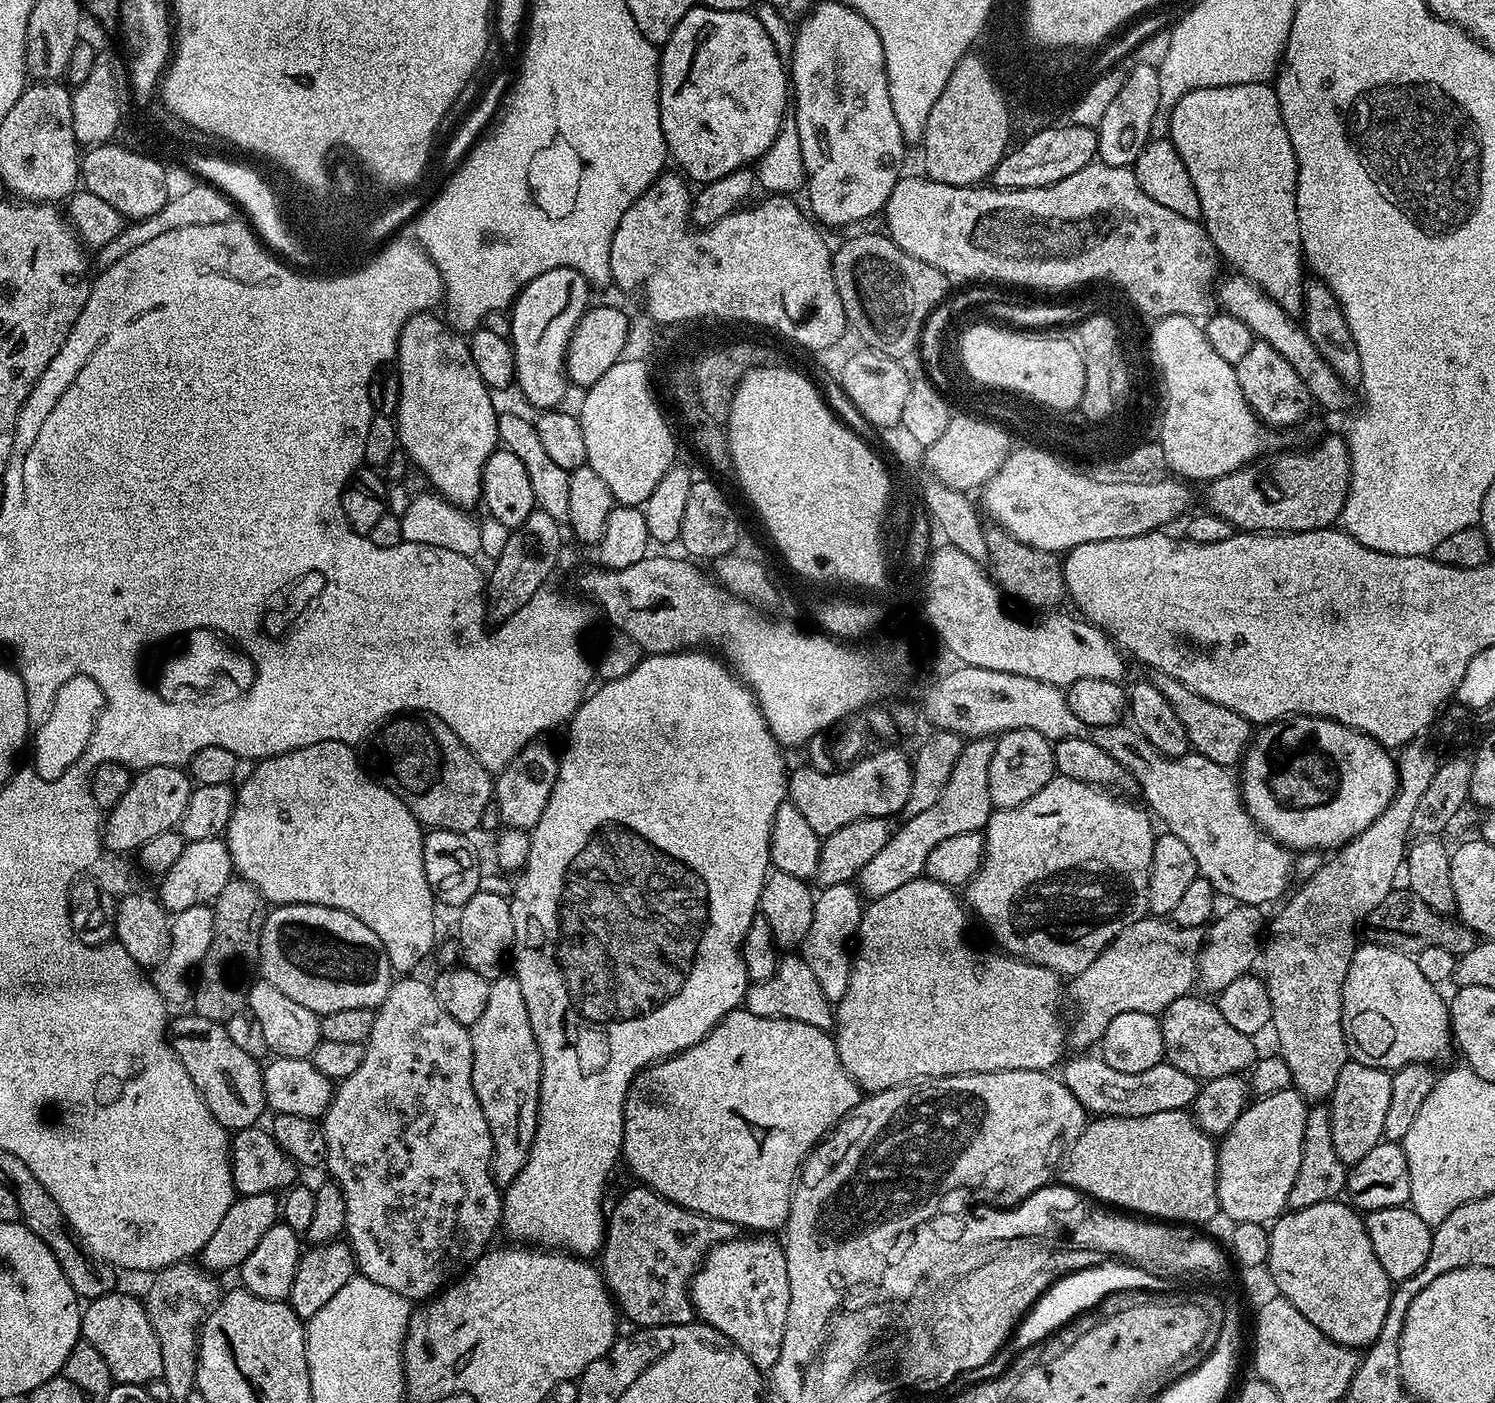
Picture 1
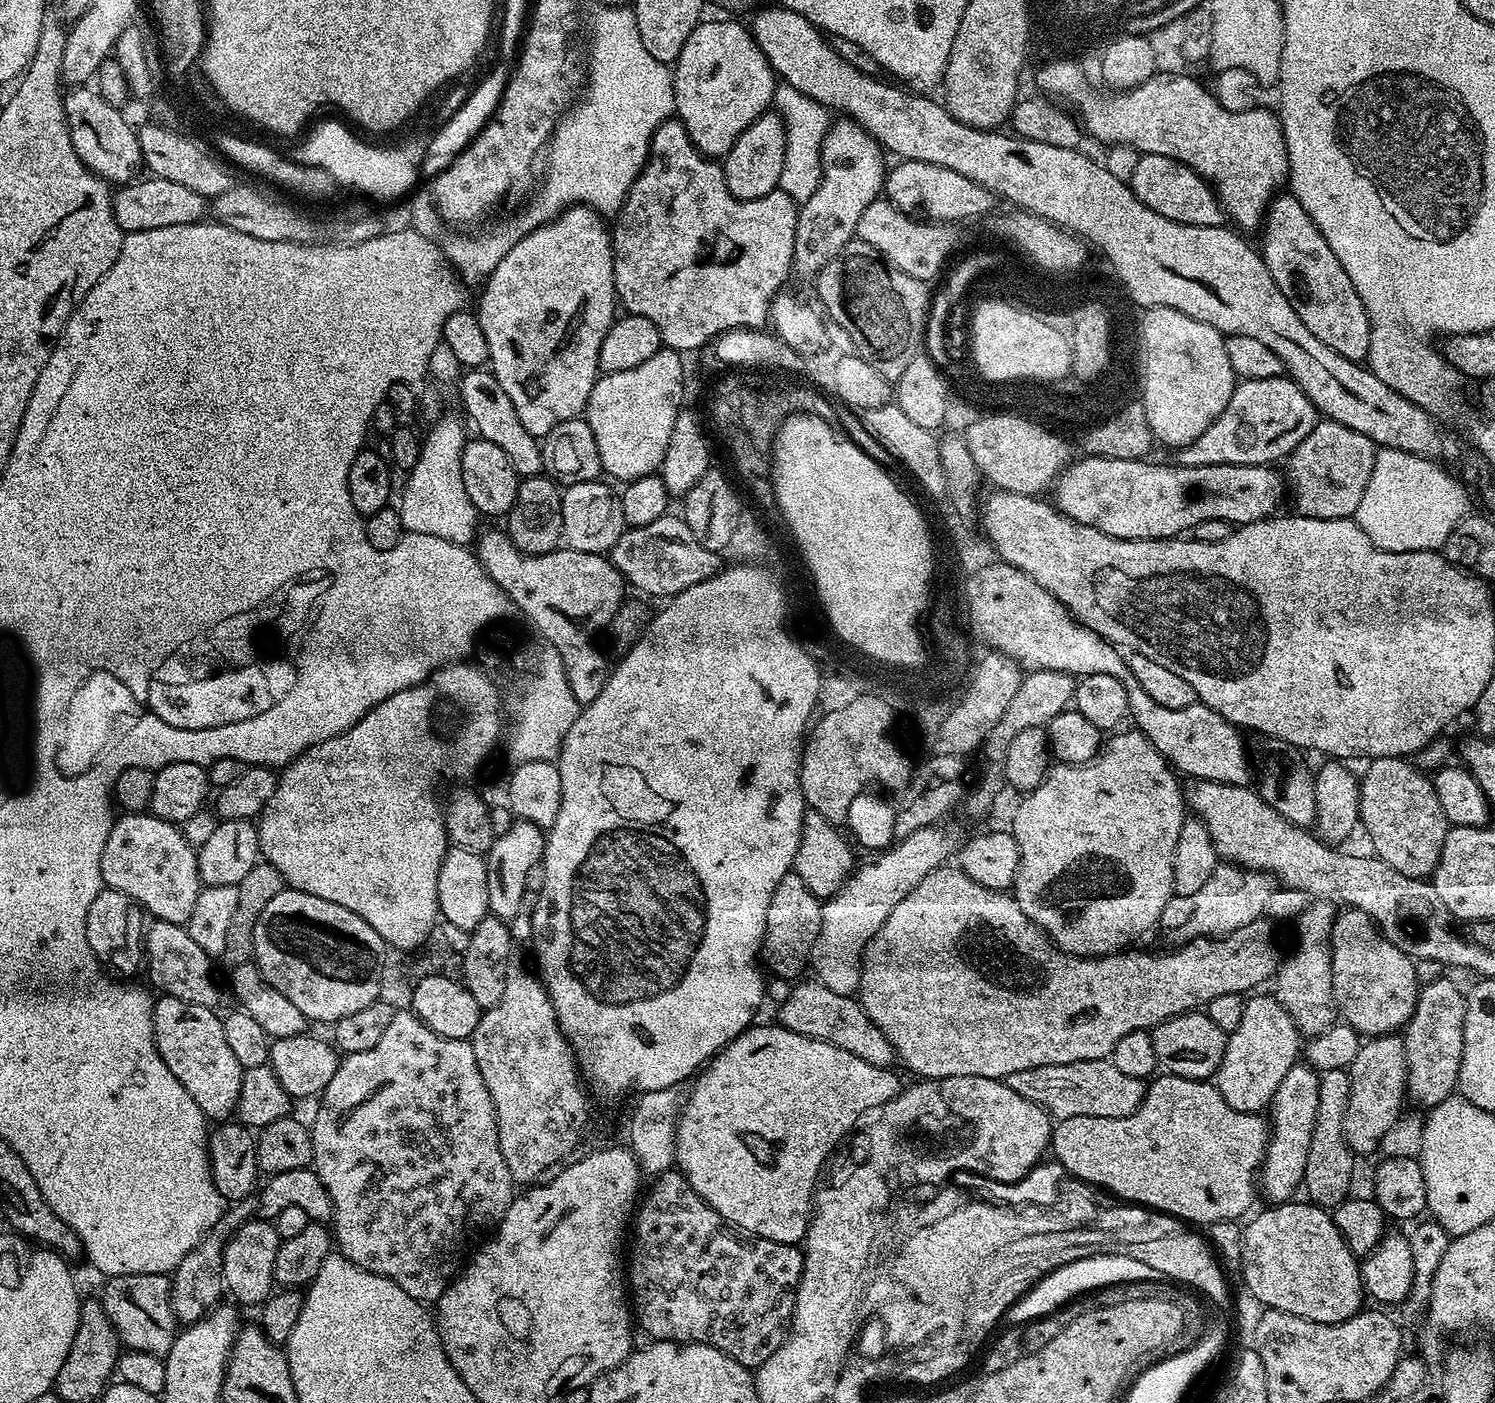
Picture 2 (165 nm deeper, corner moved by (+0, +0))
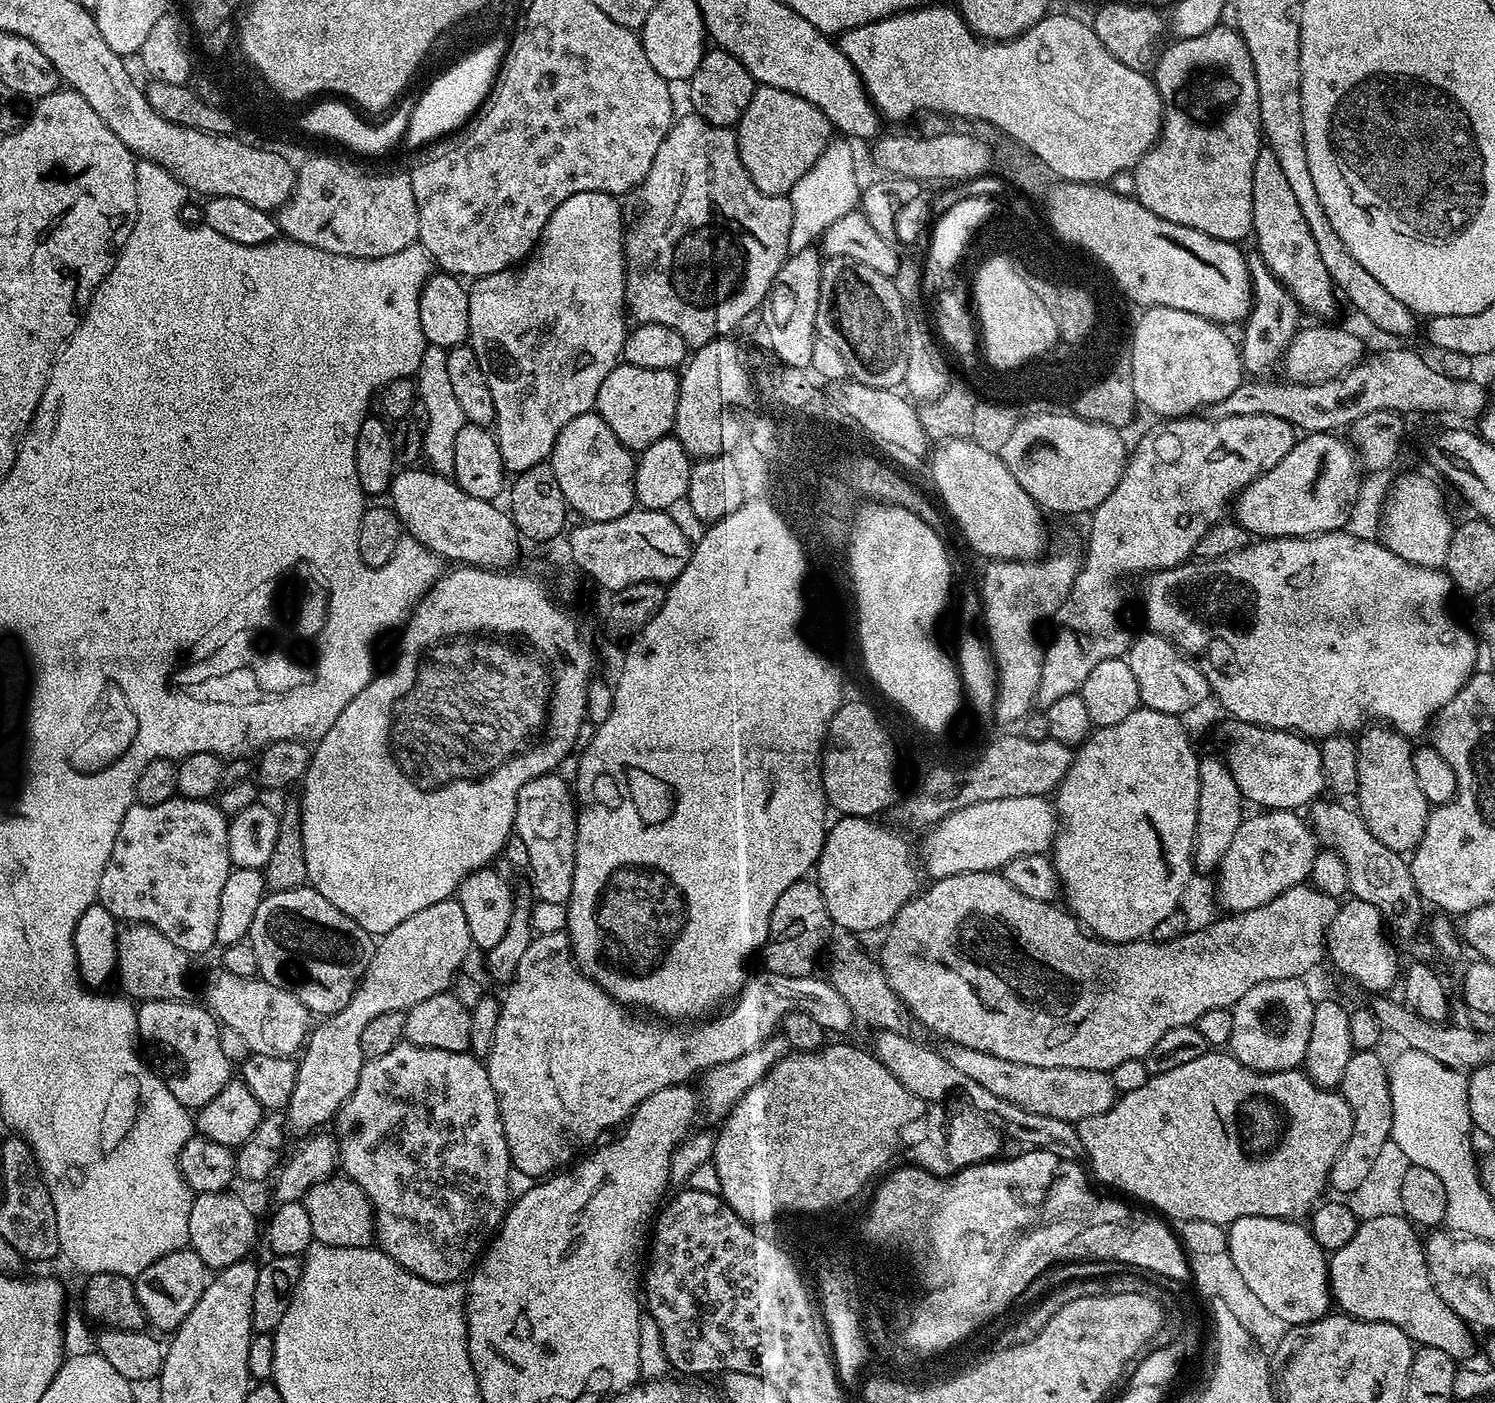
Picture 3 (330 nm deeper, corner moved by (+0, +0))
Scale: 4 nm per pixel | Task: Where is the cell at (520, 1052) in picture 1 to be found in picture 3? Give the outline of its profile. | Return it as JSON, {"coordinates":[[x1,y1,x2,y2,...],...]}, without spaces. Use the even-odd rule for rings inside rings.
{"coordinates":[[567,931,533,935,530,946,526,946,522,958,518,961,518,970,514,974,511,984,507,985,505,992,508,993,502,996,498,1030,494,1030,494,1042,490,1046,486,1057,490,1086,494,1086,496,1097,498,1098,500,1121,504,1127,504,1137,508,1143,508,1153,512,1159,512,1168,522,1170,522,1174,544,1178,549,1174,555,1173,557,1170,563,1169,565,1166,571,1165,581,1153,591,1149,601,1139,599,1136,607,1128,612,1128,615,1124,617,1126,623,1125,631,1117,634,1109,643,1100,650,1098,650,1094,658,1094,658,1090,662,1090,663,1088,691,1081,690,1078,696,1071,695,1076,697,1073,703,1074,708,1068,718,1066,720,1063,731,1062,744,1054,750,1053,755,1047,762,1046,764,1042,772,1037,777,1029,781,1027,783,1019,791,1012,810,1014,810,1018,814,1018,814,1022,821,1024,829,1033,850,1031,852,1024,854,1025,854,1017,850,1006,846,1006,846,998,842,998,842,994,838,994,838,990,834,990,834,986,829,984,827,979,820,977,819,980,818,976,813,974,811,976,803,976,802,978,786,978,782,974,760,970,757,976,749,975,745,979,743,986,740,987,739,992,734,997,734,1002,729,1003,719,1014,713,1015,703,1022,692,1022,687,1026,669,1026,664,1022,647,1024,644,1020,635,1020,631,1016,633,1013,625,1005,620,1004,610,994,606,994,606,990,602,990,590,978,582,975,580,969,576,967,576,961,572,958,572,943]]}

